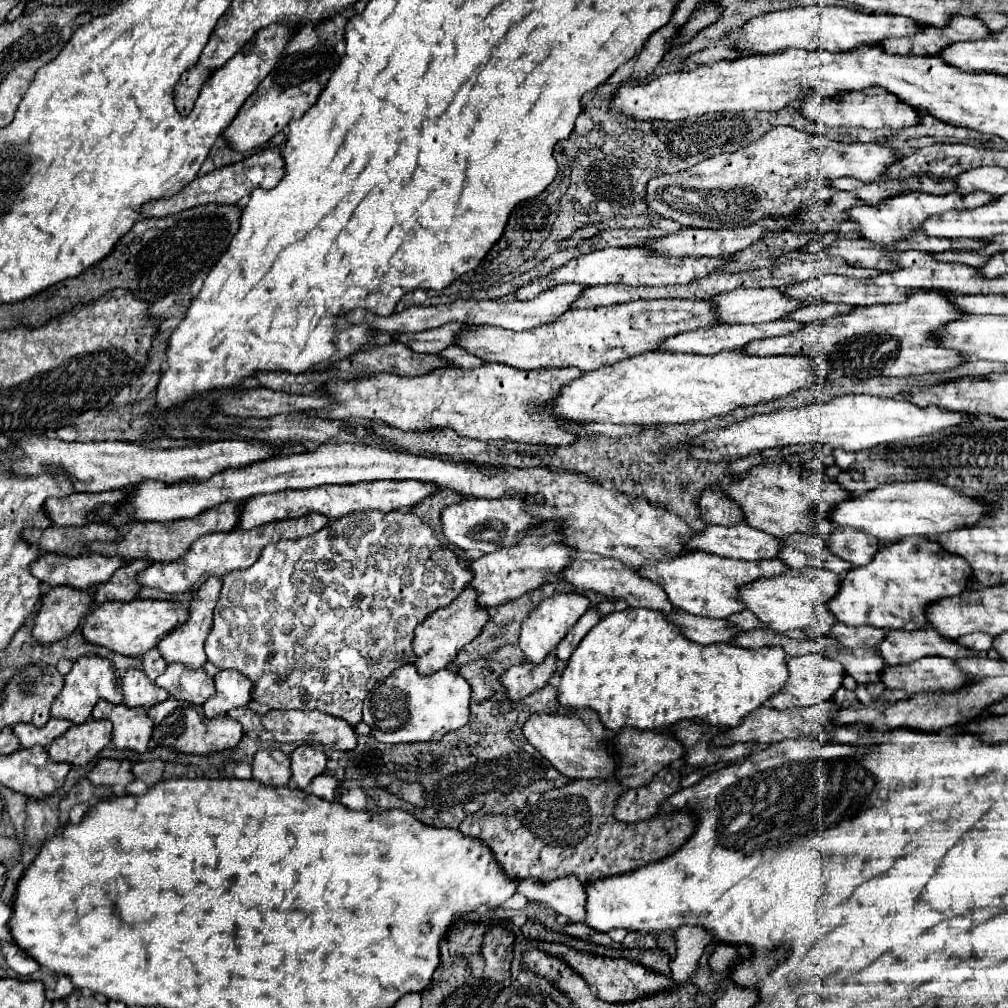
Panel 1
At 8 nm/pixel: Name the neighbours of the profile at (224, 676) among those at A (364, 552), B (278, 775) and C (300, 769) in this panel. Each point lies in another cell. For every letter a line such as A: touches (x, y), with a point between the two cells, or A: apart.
A: touches (241, 673)
B: apart
C: apart

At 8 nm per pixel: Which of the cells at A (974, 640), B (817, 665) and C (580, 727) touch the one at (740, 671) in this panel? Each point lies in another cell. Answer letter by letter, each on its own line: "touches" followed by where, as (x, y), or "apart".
A: apart
B: touches (784, 683)
C: touches (593, 711)

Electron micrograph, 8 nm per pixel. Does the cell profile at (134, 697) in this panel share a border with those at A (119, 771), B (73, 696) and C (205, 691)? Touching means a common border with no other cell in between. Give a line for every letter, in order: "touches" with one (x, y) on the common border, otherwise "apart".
A: apart
B: touches (120, 688)
C: touches (162, 687)

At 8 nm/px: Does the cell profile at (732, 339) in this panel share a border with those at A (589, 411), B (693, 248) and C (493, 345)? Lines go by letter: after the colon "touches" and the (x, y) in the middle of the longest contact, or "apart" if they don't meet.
A: touches (699, 352)
B: apart
C: touches (687, 331)

